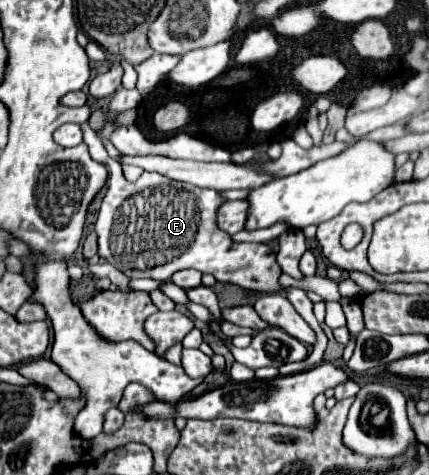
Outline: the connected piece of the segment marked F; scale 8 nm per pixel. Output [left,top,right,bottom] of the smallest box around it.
[81,121,282,290]

